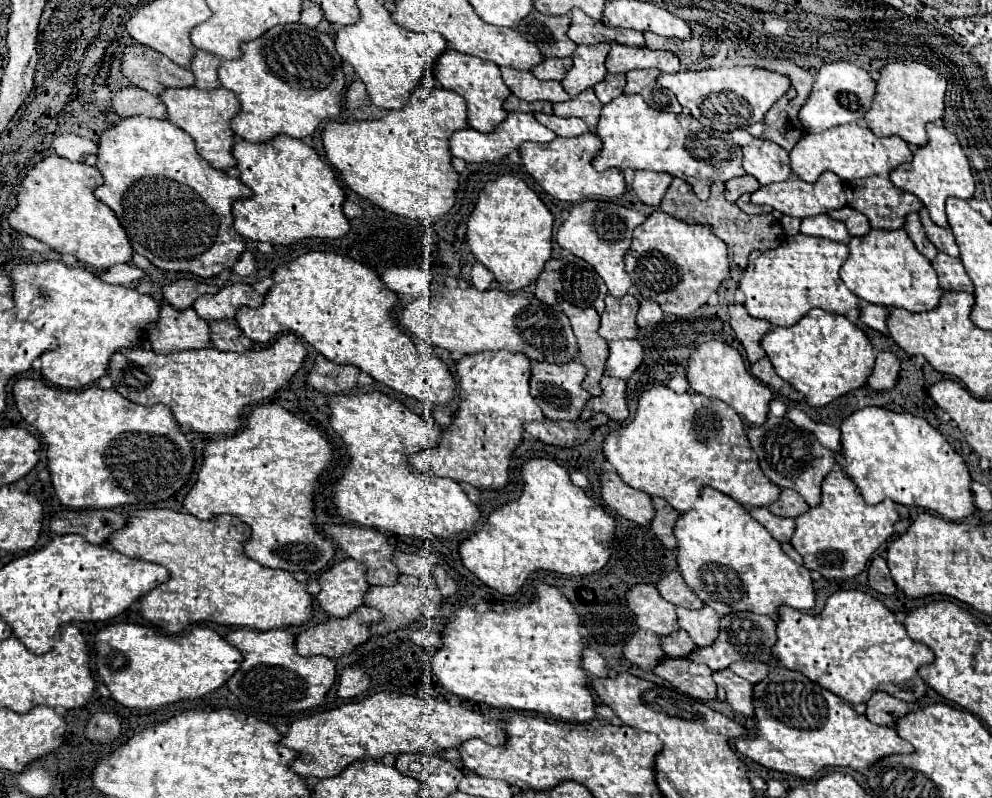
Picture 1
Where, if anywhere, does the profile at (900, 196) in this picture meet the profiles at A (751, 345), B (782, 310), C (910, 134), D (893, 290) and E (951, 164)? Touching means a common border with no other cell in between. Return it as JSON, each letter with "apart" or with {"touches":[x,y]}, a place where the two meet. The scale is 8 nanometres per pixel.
{"A":"apart","B":"apart","C":"apart","D":{"touches":[886,229]},"E":{"touches":[906,190]}}

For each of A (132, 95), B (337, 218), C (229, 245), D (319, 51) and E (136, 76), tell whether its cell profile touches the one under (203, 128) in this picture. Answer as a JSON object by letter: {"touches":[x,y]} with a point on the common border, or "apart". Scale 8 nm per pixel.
{"A":{"touches":[165,106]},"B":{"touches":[233,153]},"C":{"touches":[195,146]},"D":{"touches":[240,107]},"E":{"touches":[176,88]}}

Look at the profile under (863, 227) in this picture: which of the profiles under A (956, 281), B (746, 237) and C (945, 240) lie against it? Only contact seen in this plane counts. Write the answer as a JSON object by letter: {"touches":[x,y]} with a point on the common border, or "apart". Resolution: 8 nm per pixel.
{"A":"apart","B":"apart","C":"apart"}

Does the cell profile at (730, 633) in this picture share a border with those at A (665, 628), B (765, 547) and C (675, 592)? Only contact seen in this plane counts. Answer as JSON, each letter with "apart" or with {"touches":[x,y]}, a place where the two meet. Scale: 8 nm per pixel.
{"A":"apart","B":{"touches":[747,610]},"C":"apart"}

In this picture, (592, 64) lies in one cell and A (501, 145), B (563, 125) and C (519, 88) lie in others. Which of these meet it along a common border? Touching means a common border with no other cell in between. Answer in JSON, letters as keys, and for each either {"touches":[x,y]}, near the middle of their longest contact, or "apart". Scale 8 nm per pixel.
{"A":"apart","B":"apart","C":{"touches":[565,89]}}

